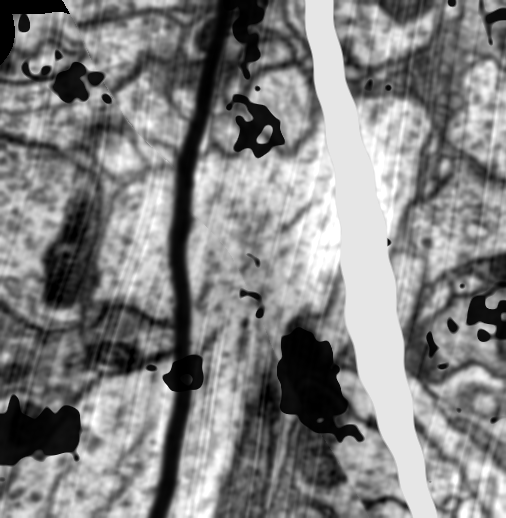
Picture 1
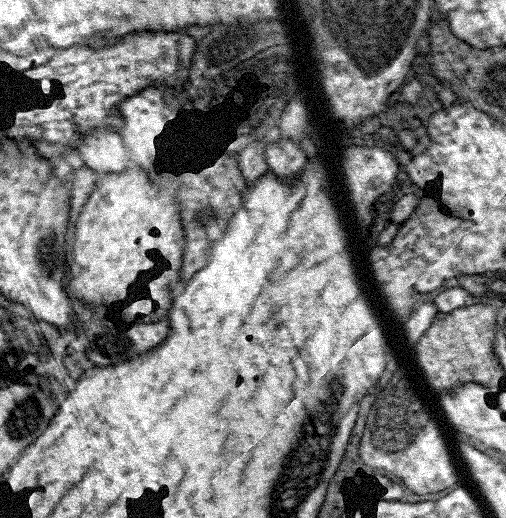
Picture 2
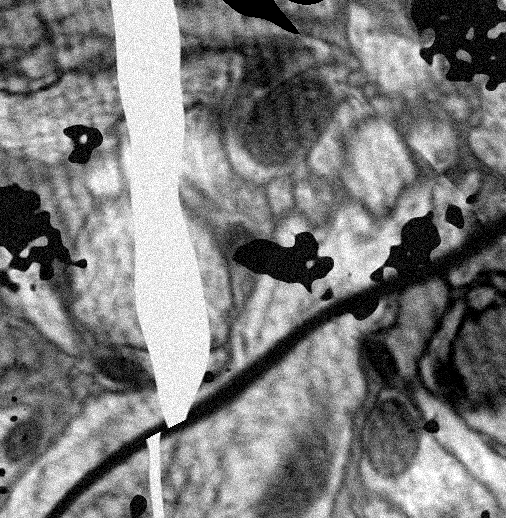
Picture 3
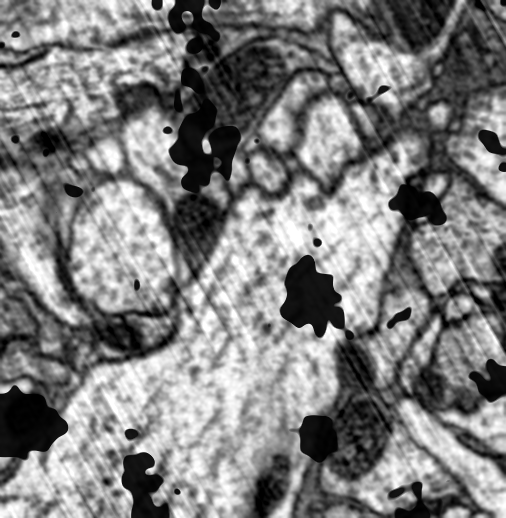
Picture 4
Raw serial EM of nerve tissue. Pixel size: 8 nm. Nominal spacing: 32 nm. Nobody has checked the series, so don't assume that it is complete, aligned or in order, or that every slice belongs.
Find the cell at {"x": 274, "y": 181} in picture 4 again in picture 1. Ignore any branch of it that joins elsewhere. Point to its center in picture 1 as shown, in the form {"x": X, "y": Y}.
{"x": 229, "y": 137}

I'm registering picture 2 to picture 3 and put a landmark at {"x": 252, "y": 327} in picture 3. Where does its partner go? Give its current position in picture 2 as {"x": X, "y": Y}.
{"x": 200, "y": 302}

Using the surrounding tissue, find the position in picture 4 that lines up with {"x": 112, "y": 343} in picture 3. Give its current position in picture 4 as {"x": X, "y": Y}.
{"x": 114, "y": 310}

